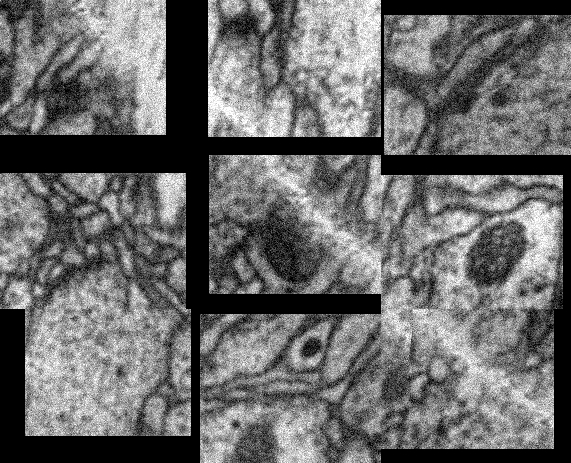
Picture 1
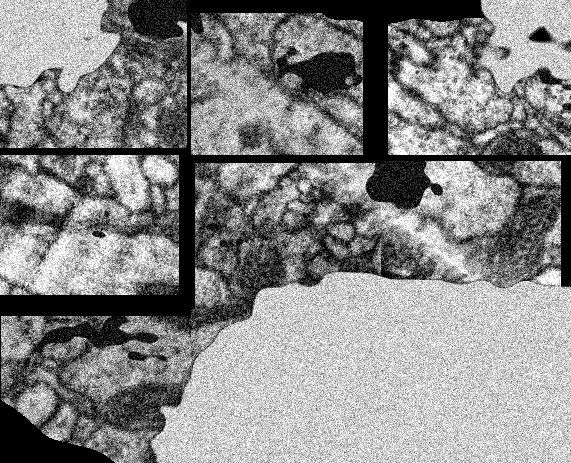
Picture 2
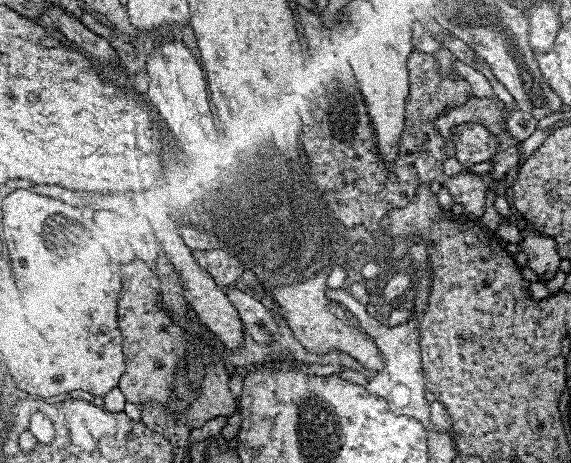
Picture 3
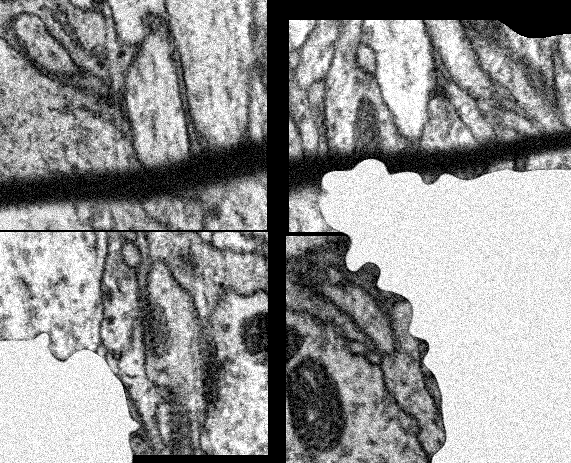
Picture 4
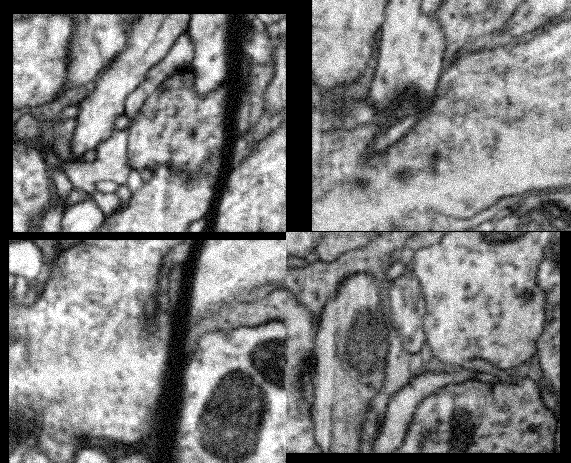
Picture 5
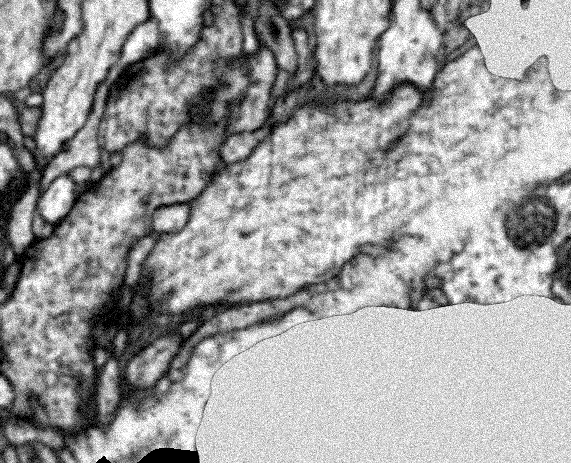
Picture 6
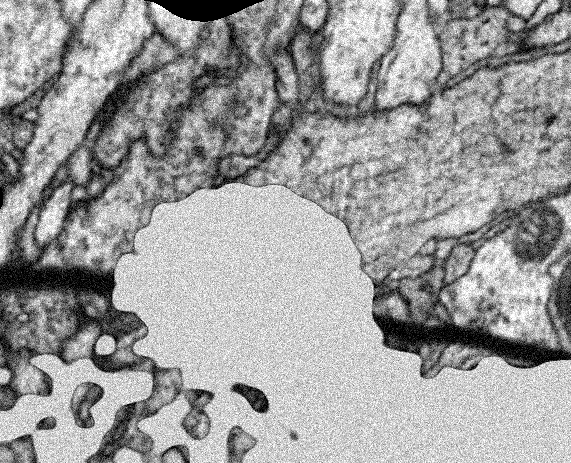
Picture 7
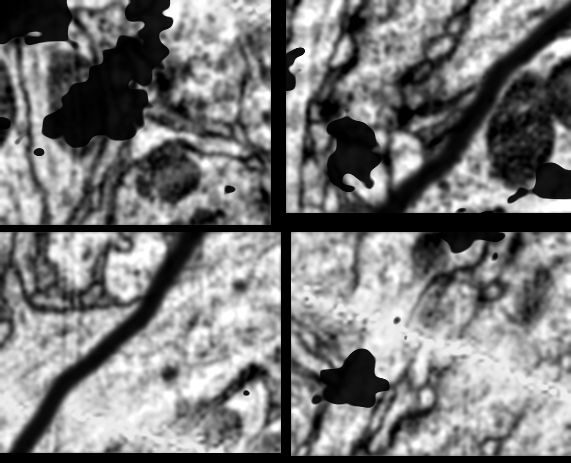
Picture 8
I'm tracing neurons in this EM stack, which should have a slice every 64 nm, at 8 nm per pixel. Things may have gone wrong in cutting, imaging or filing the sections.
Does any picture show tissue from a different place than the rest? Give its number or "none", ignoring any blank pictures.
2

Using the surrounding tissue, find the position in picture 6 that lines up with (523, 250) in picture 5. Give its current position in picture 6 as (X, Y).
(544, 260)

